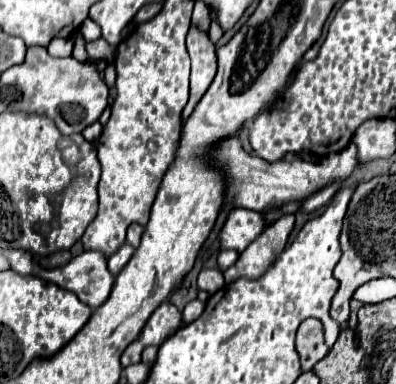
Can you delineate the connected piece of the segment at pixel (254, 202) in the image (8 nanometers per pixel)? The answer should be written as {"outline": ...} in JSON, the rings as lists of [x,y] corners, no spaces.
{"outline":[[[233,136],[233,138],[227,138],[225,142],[221,142],[221,146],[217,146],[213,150],[213,158],[225,168],[225,178],[229,178],[229,182],[227,182],[227,198],[233,198],[235,204],[241,206],[241,208],[261,212],[263,208],[269,208],[269,206],[277,208],[277,206],[281,206],[281,204],[285,204],[289,200],[307,198],[313,192],[317,192],[323,186],[327,186],[329,182],[349,178],[349,174],[357,166],[357,146],[349,144],[339,154],[329,154],[317,164],[303,162],[303,160],[291,160],[291,162],[287,160],[287,162],[269,164],[269,162],[257,158],[255,154],[253,156],[247,154],[241,148],[239,138]]]}

